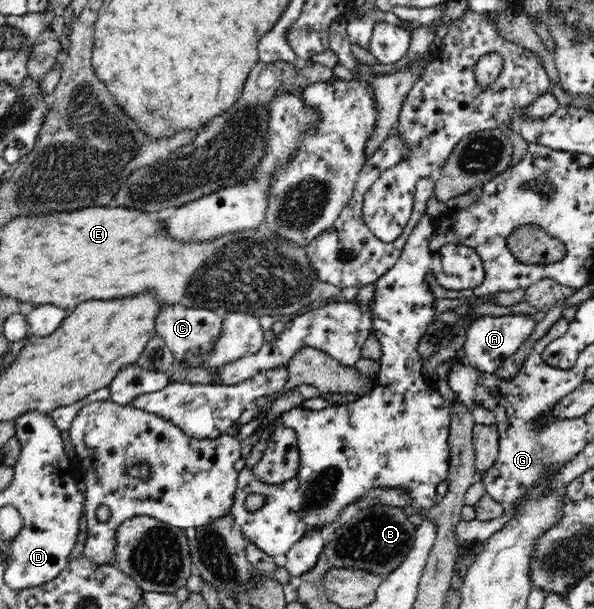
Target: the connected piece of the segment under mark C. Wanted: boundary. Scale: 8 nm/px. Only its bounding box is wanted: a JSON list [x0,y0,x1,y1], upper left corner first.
[156,304,223,360]

